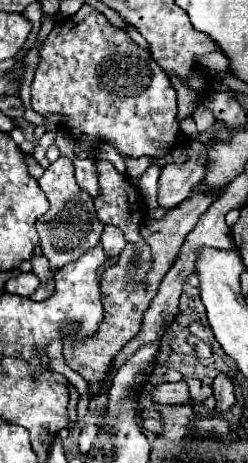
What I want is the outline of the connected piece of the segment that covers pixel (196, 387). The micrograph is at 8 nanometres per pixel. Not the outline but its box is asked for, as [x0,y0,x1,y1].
[186,380,212,406]

